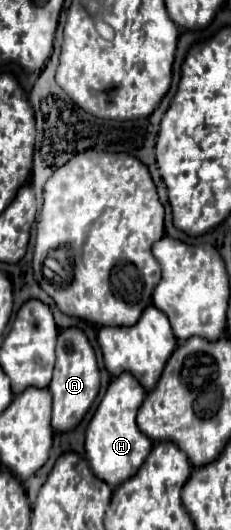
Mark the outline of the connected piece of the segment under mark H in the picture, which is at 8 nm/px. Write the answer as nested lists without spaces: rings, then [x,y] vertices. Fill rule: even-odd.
[[[123,372],[115,376],[107,386],[107,392],[101,404],[97,406],[91,422],[87,424],[85,458],[91,470],[99,474],[99,478],[103,478],[111,488],[131,478],[131,474],[135,474],[135,470],[139,470],[139,466],[143,464],[143,458],[147,458],[147,454],[151,452],[151,446],[153,446],[151,438],[147,438],[135,422],[135,414],[145,394],[147,394],[145,388],[137,382],[137,378],[131,372]]]

